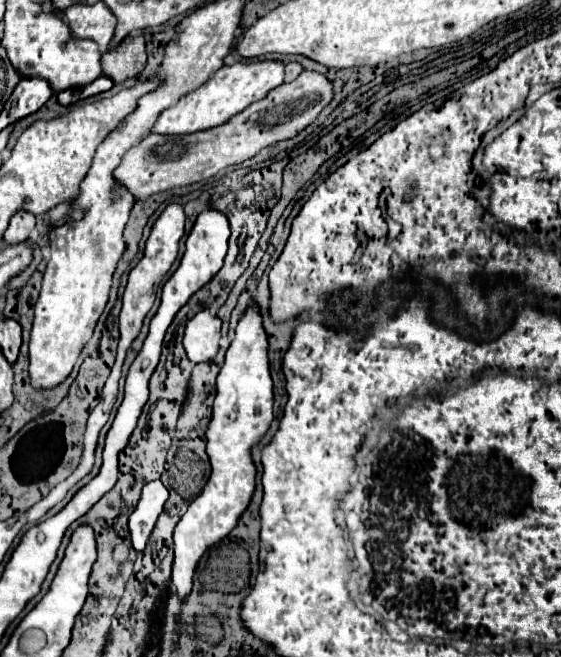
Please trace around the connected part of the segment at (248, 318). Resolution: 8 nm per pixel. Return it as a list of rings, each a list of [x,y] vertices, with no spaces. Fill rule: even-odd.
[[[250,301],[238,321],[234,341],[226,351],[224,365],[216,379],[216,399],[212,405],[212,419],[206,429],[206,453],[212,473],[202,493],[188,505],[188,511],[174,529],[176,555],[172,565],[172,585],[180,597],[188,597],[192,591],[192,577],[204,551],[236,527],[238,517],[252,499],[256,467],[250,459],[250,447],[256,445],[268,431],[268,425],[274,419],[272,403],[274,395],[268,369],[268,337],[258,305]]]

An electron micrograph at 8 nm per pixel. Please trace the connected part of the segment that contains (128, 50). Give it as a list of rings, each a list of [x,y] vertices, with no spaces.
[[[126,37],[114,51],[102,55],[102,71],[114,83],[122,83],[142,73],[146,65],[146,43],[144,37]]]

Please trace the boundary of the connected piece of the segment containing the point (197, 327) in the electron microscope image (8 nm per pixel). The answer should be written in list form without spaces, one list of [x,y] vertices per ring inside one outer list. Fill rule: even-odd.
[[[200,311],[188,321],[184,331],[184,349],[192,363],[210,361],[218,353],[220,325],[220,317],[210,311]]]

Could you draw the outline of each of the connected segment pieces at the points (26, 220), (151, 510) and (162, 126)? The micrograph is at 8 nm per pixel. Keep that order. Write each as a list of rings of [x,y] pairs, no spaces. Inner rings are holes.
[[[20,211],[14,215],[14,219],[10,221],[6,233],[4,233],[4,241],[8,245],[14,245],[14,243],[22,243],[26,241],[32,233],[34,233],[34,227],[36,227],[36,221],[34,221],[34,215],[26,213],[26,211]]]
[[[150,481],[142,487],[142,495],[138,501],[138,507],[130,515],[130,545],[136,551],[142,551],[146,547],[146,541],[156,525],[158,515],[162,513],[162,507],[168,499],[168,489],[162,481]]]
[[[236,61],[232,67],[218,69],[200,89],[184,95],[176,105],[164,109],[152,127],[152,133],[160,135],[186,135],[218,127],[244,111],[250,103],[260,101],[274,87],[284,81],[284,63],[280,61]]]

